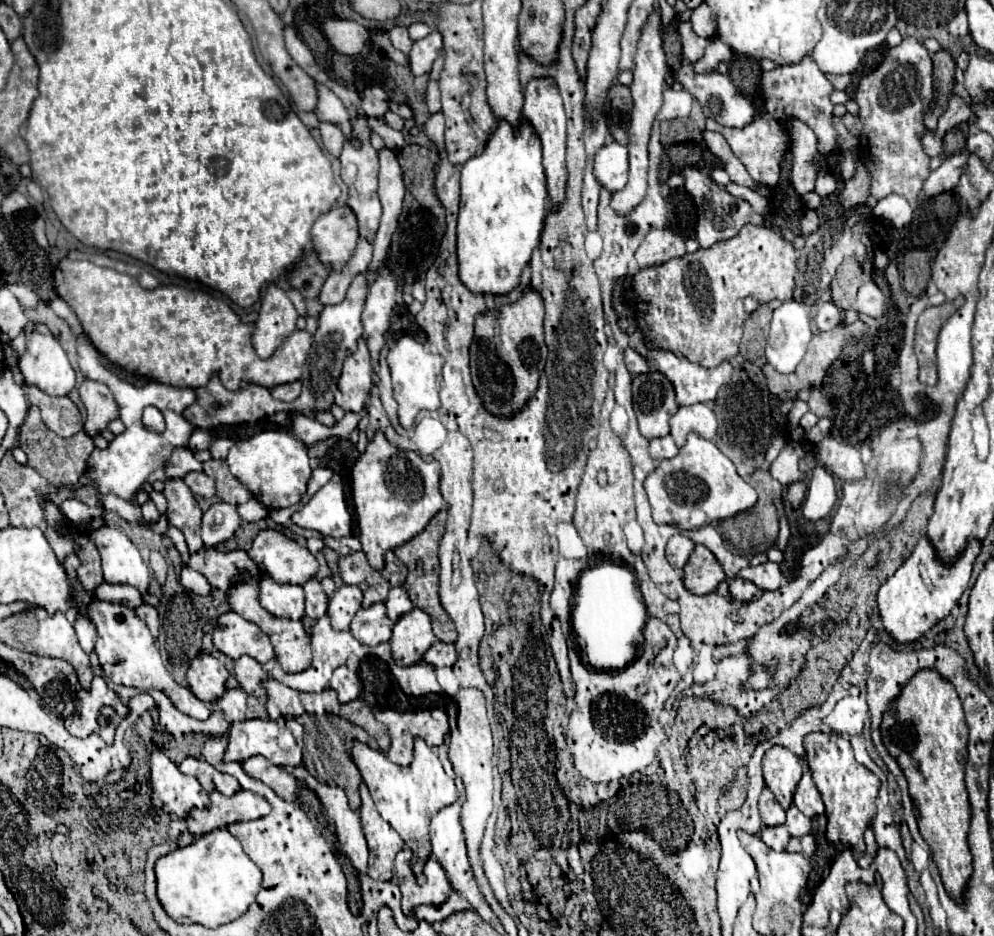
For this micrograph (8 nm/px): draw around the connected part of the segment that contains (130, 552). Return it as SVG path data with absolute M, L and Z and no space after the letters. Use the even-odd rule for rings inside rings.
M100 527L90 533L102 557L102 571L106 583L132 585L140 593L148 589L148 565L142 561L136 545L114 527Z

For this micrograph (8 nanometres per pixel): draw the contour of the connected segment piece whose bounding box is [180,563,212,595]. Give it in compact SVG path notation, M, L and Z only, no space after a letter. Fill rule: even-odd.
M182 563L182 569L180 569L180 581L186 589L190 589L192 593L196 595L208 595L210 593L210 583L206 581L206 577L194 569L190 569L186 563Z

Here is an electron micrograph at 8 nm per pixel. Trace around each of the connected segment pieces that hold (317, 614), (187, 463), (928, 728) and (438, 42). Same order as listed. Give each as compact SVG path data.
M310 579L304 585L304 591L306 591L306 615L310 619L320 619L322 615L326 615L328 597L326 597L324 589L320 587L320 583L316 579Z
M178 449L174 455L170 455L170 463L166 463L164 471L168 479L178 479L190 471L202 471L202 463L192 455L190 449Z
M932 669L918 671L884 713L882 739L908 779L910 795L918 811L918 827L932 849L942 883L952 899L962 899L974 871L968 849L970 801L964 783L968 725L952 683Z
M432 31L428 37L414 43L410 51L410 67L414 75L430 73L434 59L438 57L438 51L442 49L442 35L438 31Z

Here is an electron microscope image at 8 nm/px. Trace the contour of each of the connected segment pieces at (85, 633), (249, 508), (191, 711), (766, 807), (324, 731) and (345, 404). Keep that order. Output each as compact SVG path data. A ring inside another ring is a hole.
M86 609L84 613L77 616L76 622L74 624L74 629L82 649L86 653L90 653L94 649L94 635L96 635L96 627L92 625L88 615L86 615Z
M252 497L250 501L238 505L238 513L240 513L240 517L244 521L260 521L260 519L264 519L268 515L268 509L258 499Z
M92 601L90 617L98 627L96 653L98 653L100 665L112 683L136 687L142 691L160 689L174 701L174 705L182 713L186 713L194 719L202 719L202 721L210 717L210 709L206 707L206 703L202 703L190 689L186 689L174 681L174 677L170 675L170 671L166 669L166 665L160 657L160 651L154 645L154 637L150 635L150 629L146 627L146 623L140 617L136 617L134 609L122 607L116 603L106 603L106 601Z
M766 787L760 795L760 817L764 825L782 825L786 823L786 813L780 803L774 799L772 791Z
M303 714L297 718L297 721L302 723L305 733L302 762L304 767L319 780L344 789L346 795L348 795L350 807L352 807L352 809L360 809L358 787L360 787L360 783L362 783L362 777L360 777L358 767L354 765L354 761L352 761L352 757L350 757L350 747L353 747L355 741L362 743L368 743L370 741L370 743L374 743L374 739L370 739L368 734L364 733L360 727L356 727L356 725L350 723L348 720L332 714L319 717L316 715Z
M360 337L358 349L344 359L342 375L338 379L336 405L340 405L344 411L362 411L372 387L372 373L370 351L366 341Z

